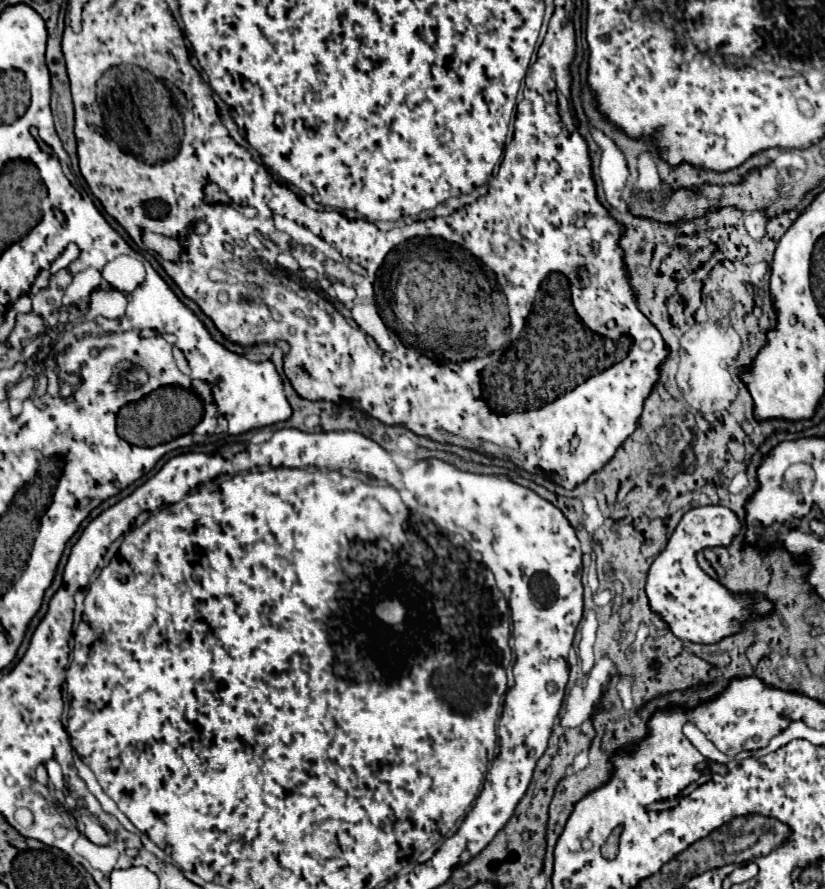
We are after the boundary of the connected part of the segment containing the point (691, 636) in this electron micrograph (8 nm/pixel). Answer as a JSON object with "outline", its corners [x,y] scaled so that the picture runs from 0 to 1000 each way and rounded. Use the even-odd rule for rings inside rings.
{"outline":[[[853,569],[839,571],[829,578],[817,601],[810,605],[807,616],[790,632],[783,652],[783,670],[788,686],[800,693],[812,706],[812,711],[827,722],[844,724],[868,724],[887,713],[902,709],[907,697],[914,693],[931,693],[938,688],[938,677],[916,668],[890,668],[870,652],[863,652],[844,632],[844,621],[863,612],[885,614],[887,607],[897,601],[899,589],[895,580],[875,569]],[[870,587],[873,587],[873,610],[870,610]]]}

